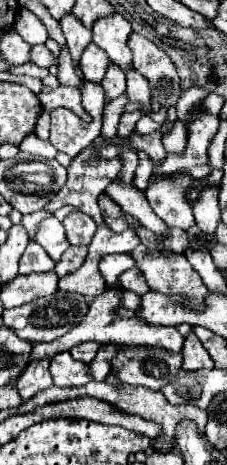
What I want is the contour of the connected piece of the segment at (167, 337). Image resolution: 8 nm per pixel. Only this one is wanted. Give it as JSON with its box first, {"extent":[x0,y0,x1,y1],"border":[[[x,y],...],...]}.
{"extent":[29,289,183,363],"border":[[[115,289],[101,293],[99,297],[93,299],[93,303],[89,305],[89,311],[85,315],[85,319],[73,327],[69,333],[65,333],[61,339],[55,339],[53,343],[33,343],[33,355],[29,355],[29,363],[31,359],[51,359],[53,355],[61,353],[61,351],[69,351],[85,341],[95,341],[95,343],[105,343],[107,341],[123,341],[125,345],[149,345],[149,347],[165,347],[167,351],[173,353],[181,353],[183,347],[183,337],[179,335],[179,331],[175,327],[151,327],[147,323],[141,323],[139,319],[119,319],[115,315],[115,311],[121,307],[119,303],[119,293]]]}

